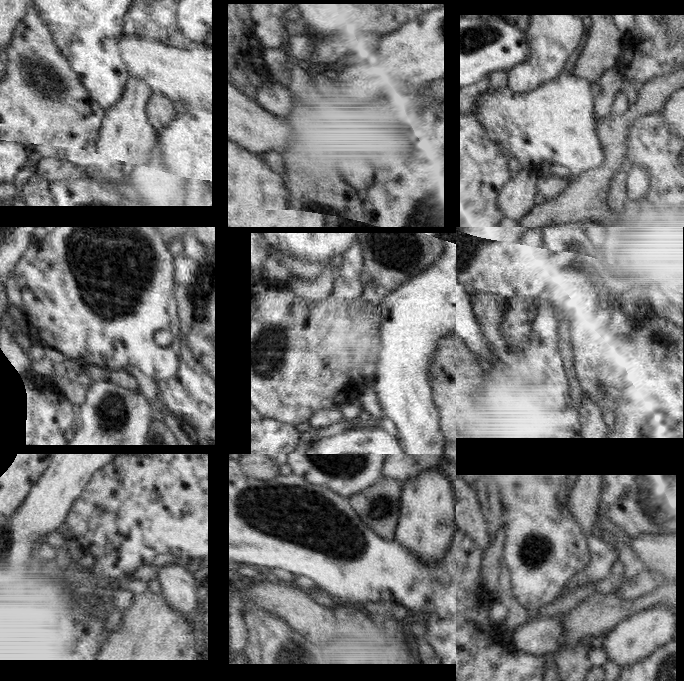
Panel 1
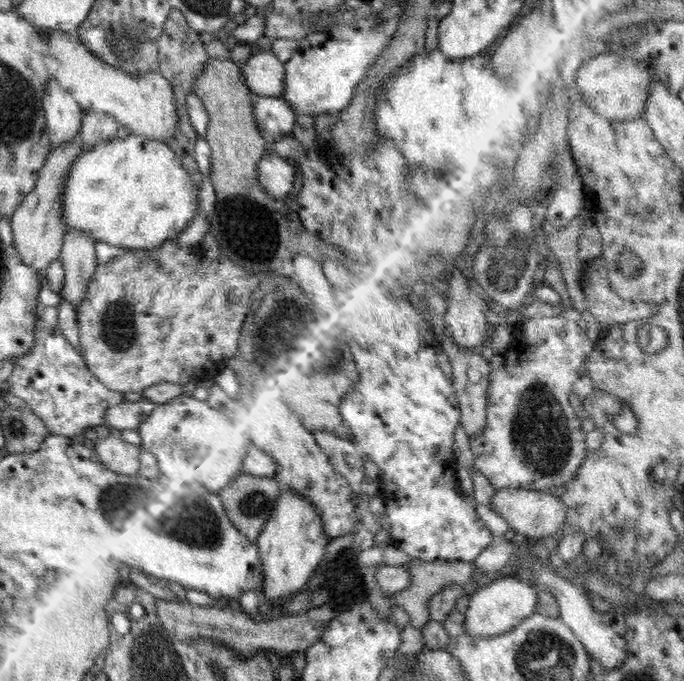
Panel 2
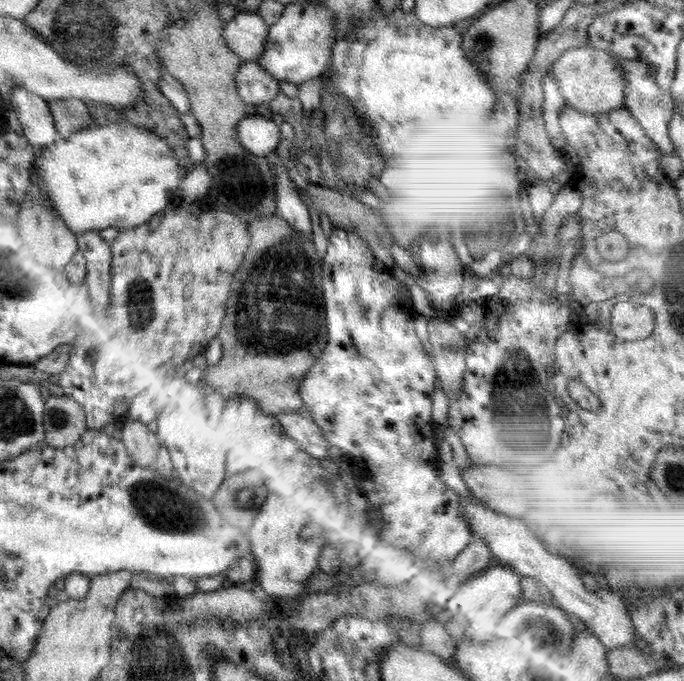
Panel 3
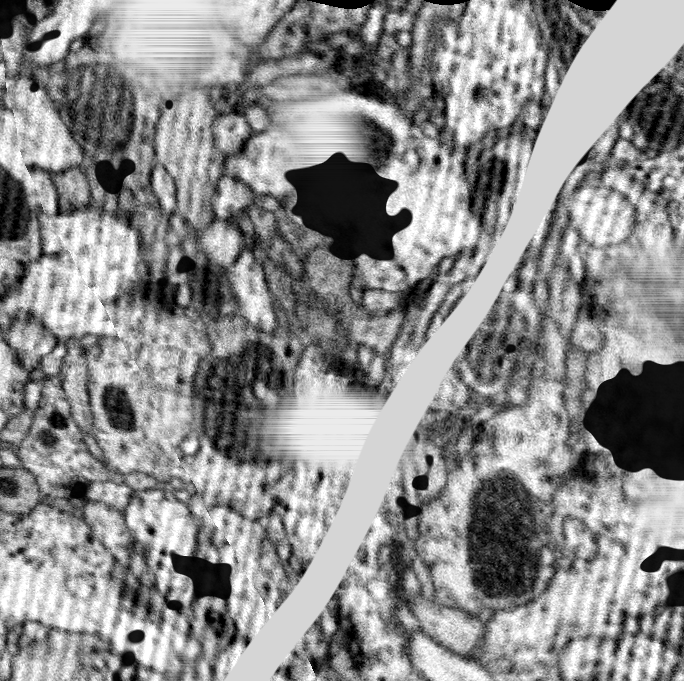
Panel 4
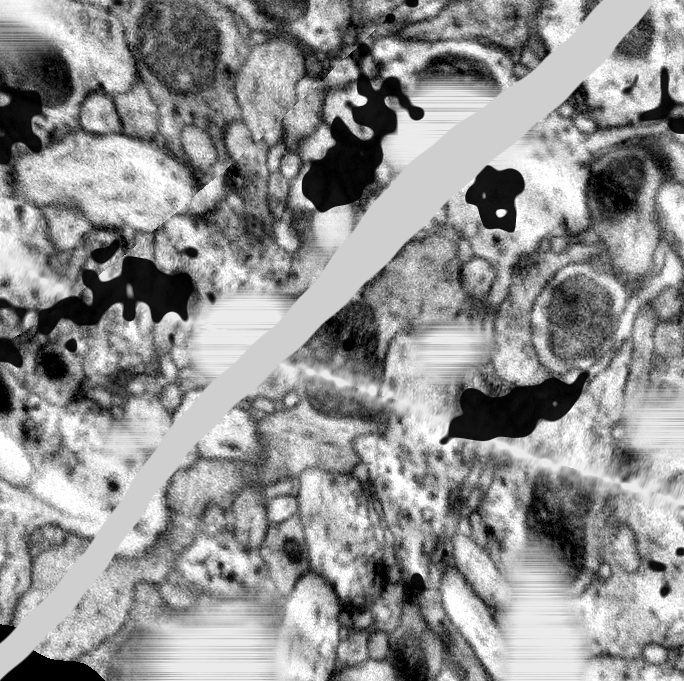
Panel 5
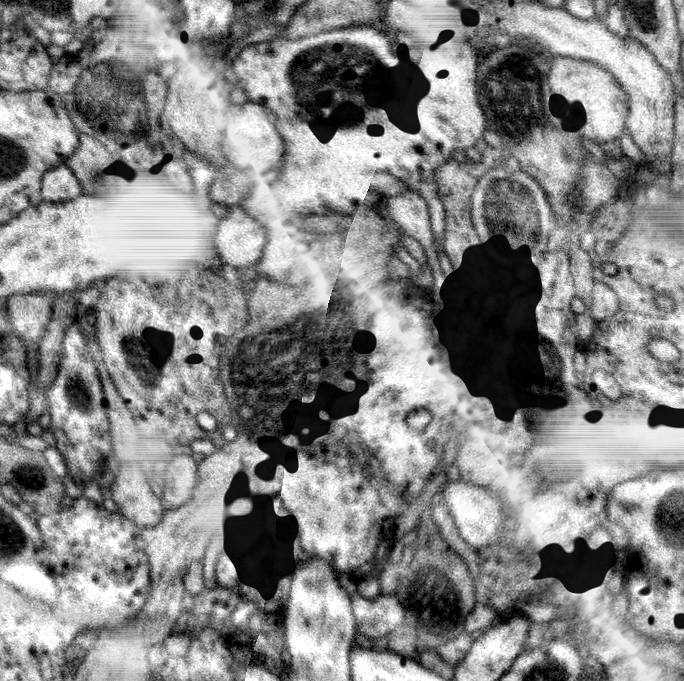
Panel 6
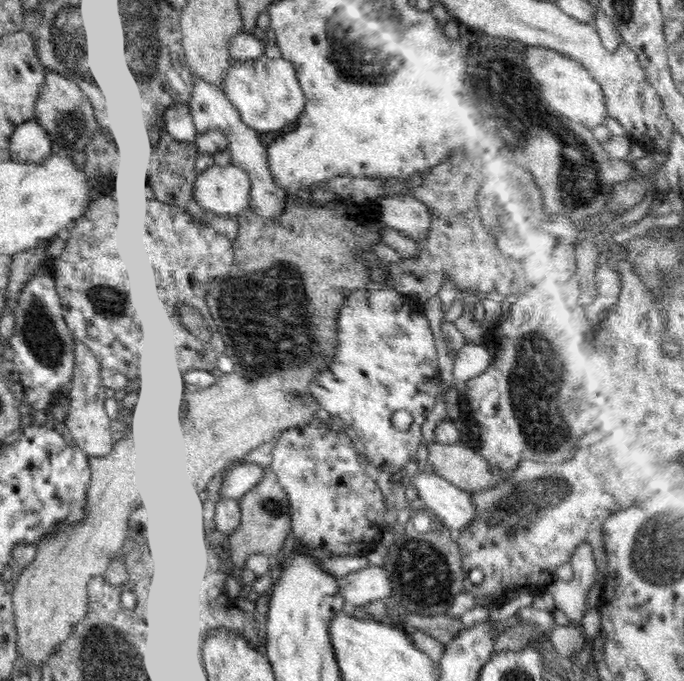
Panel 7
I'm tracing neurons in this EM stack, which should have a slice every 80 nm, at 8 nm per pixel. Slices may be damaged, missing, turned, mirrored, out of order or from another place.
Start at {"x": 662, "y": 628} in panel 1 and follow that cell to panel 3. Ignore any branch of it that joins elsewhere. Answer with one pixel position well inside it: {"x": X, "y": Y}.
{"x": 488, "y": 597}

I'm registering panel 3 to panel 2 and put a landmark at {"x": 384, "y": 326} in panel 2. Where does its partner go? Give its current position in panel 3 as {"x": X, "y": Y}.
{"x": 363, "y": 290}

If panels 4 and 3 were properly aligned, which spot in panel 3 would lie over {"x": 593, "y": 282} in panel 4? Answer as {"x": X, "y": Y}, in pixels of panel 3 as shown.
{"x": 579, "y": 154}

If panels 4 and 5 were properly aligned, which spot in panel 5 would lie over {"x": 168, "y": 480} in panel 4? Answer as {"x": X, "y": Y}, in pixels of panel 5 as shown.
{"x": 254, "y": 400}

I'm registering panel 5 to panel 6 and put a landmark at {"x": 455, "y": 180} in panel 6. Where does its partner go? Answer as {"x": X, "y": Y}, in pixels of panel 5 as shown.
{"x": 531, "y": 262}

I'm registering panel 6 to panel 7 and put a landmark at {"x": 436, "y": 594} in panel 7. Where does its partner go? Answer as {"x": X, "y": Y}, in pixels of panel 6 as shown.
{"x": 443, "y": 617}

